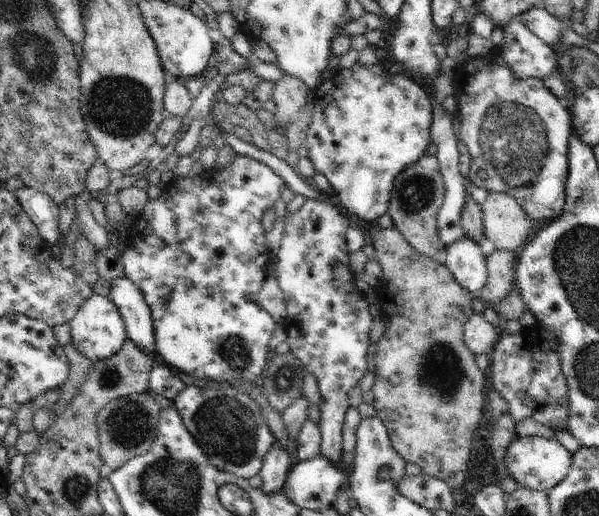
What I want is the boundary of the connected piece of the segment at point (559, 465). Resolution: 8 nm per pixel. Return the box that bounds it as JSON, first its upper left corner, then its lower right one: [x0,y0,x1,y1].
[504,436,573,492]

